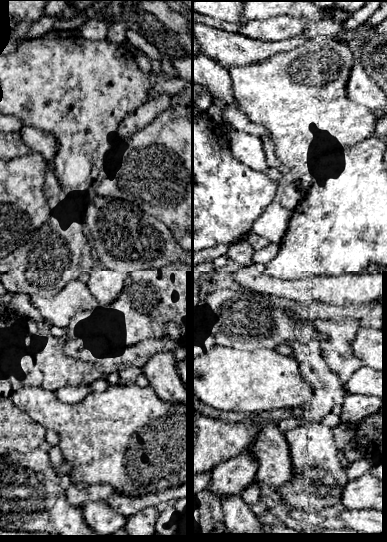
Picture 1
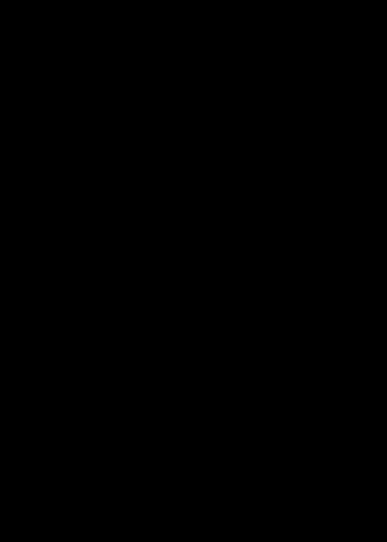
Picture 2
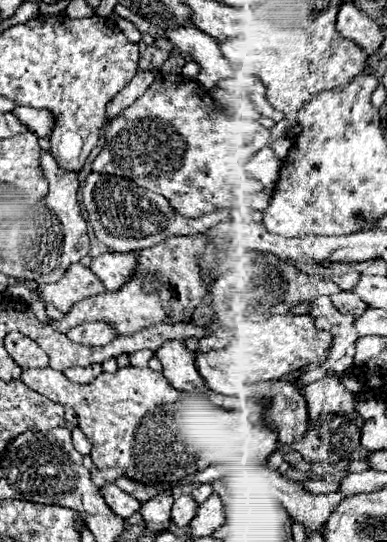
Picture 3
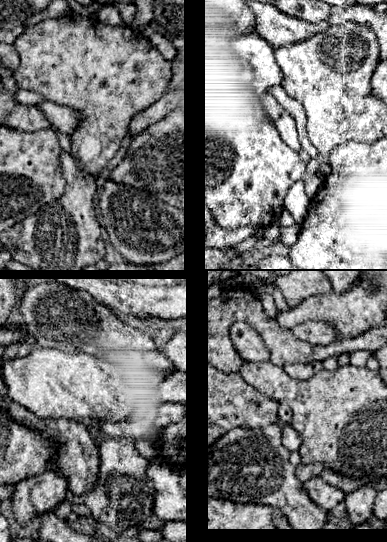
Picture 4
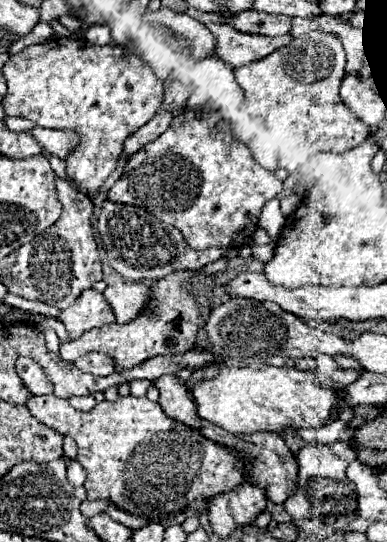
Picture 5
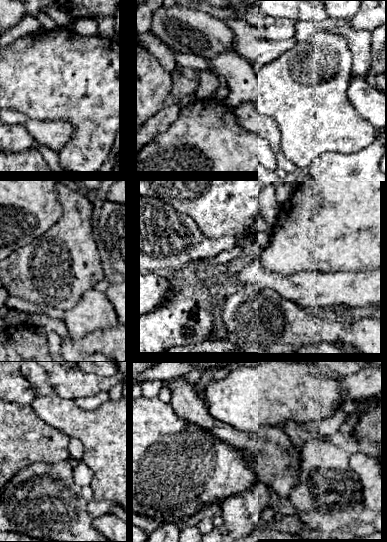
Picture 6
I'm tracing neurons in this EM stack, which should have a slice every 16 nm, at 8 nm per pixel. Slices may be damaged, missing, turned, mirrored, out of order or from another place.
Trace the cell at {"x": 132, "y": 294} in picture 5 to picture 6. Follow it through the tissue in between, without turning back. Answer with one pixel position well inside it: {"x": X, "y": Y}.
{"x": 146, "y": 291}

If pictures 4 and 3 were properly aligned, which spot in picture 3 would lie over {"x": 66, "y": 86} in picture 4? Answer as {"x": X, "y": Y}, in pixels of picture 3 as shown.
{"x": 41, "y": 88}

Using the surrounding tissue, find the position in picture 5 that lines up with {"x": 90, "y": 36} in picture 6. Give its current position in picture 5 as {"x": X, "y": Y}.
{"x": 102, "y": 45}

